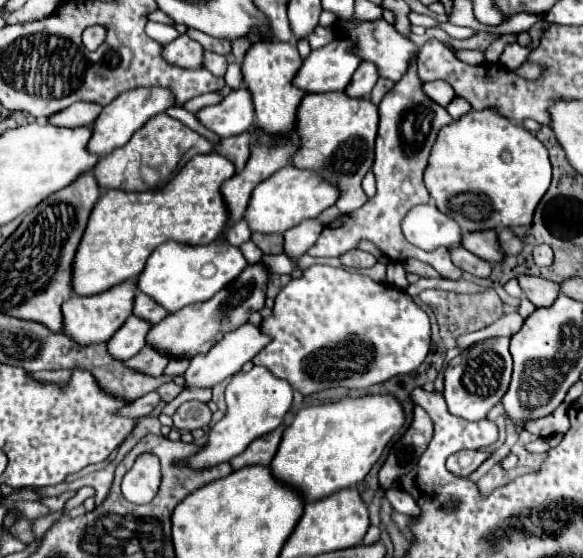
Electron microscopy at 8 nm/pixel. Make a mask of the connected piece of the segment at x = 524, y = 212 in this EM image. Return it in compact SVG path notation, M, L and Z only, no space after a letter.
M470 110L462 118L444 126L432 148L424 184L438 210L454 218L462 230L486 230L496 226L522 226L532 222L532 214L552 180L552 164L546 146L524 126L506 122L496 110Z

